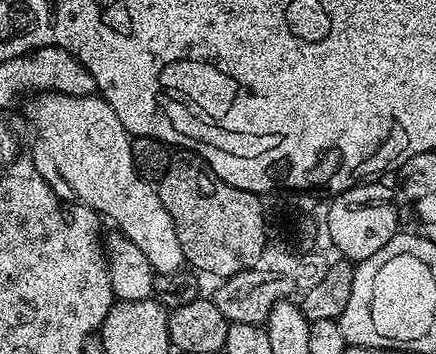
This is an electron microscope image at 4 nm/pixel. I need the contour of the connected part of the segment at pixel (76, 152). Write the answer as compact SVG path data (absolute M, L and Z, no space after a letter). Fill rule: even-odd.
M40 93L31 98L32 101L27 105L27 117L31 120L32 127L39 132L40 139L47 144L52 167L59 172L60 179L79 196L76 198L90 209L94 209L100 218L107 220L108 217L118 232L137 243L137 247L141 247L141 252L145 259L149 259L156 274L180 272L185 262L181 243L177 243L173 219L169 219L165 203L161 203L158 188L136 171L131 154L131 137L121 119L117 119L113 107L109 107L107 100L98 95L86 97L64 93Z

